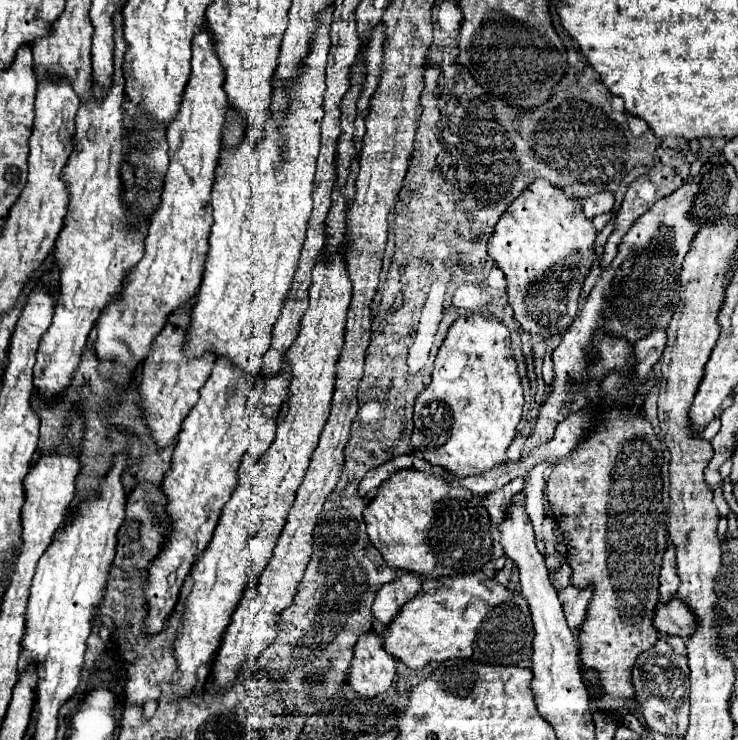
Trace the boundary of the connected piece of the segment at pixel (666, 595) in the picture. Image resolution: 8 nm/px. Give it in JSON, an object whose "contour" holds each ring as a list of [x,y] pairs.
{"contour":[[[670,542],[668,552],[664,554],[662,572],[660,572],[660,598],[664,604],[672,600],[672,596],[678,592],[678,586],[680,586],[680,578],[676,574],[676,552]]]}

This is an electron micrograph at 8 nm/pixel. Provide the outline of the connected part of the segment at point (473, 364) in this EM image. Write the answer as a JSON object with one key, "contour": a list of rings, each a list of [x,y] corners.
{"contour":[[[484,312],[460,316],[450,326],[446,340],[438,350],[432,382],[420,392],[420,398],[416,398],[414,432],[412,432],[412,444],[416,456],[428,460],[432,466],[444,466],[458,478],[482,474],[484,470],[506,460],[506,448],[516,436],[522,404],[524,404],[522,384],[510,348],[508,328],[496,316],[492,314],[484,316]]]}

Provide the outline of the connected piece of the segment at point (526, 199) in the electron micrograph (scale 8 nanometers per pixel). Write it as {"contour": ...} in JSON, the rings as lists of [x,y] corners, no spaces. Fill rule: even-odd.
{"contour":[[[534,180],[502,214],[498,220],[492,238],[488,240],[488,254],[496,260],[498,268],[506,274],[506,292],[508,304],[514,310],[516,320],[528,334],[540,334],[550,338],[554,334],[566,332],[578,314],[580,292],[590,268],[594,264],[594,240],[596,228],[590,218],[582,212],[582,202],[578,198],[568,196],[562,188],[552,186],[548,180]]]}

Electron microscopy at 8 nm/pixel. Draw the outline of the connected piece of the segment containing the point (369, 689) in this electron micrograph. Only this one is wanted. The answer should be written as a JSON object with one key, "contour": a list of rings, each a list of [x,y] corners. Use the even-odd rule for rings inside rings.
{"contour":[[[366,632],[354,648],[350,664],[350,686],[364,698],[378,696],[392,686],[396,674],[396,660],[382,648],[378,632]]]}

